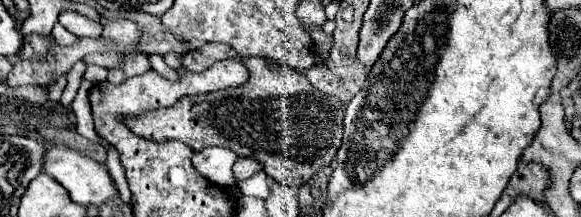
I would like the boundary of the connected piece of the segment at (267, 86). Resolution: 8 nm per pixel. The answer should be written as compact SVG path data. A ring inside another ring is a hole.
M206 43L199 50L183 56L183 66L194 73L203 72L223 59L234 58L247 66L249 80L235 90L223 90L213 97L208 94L181 98L171 110L159 108L125 120L137 134L155 142L181 140L193 150L205 146L231 148L237 156L253 158L263 164L263 170L279 184L299 188L307 184L317 170L331 166L343 138L345 106L329 96L323 96L305 74L263 58L241 58L227 44Z

